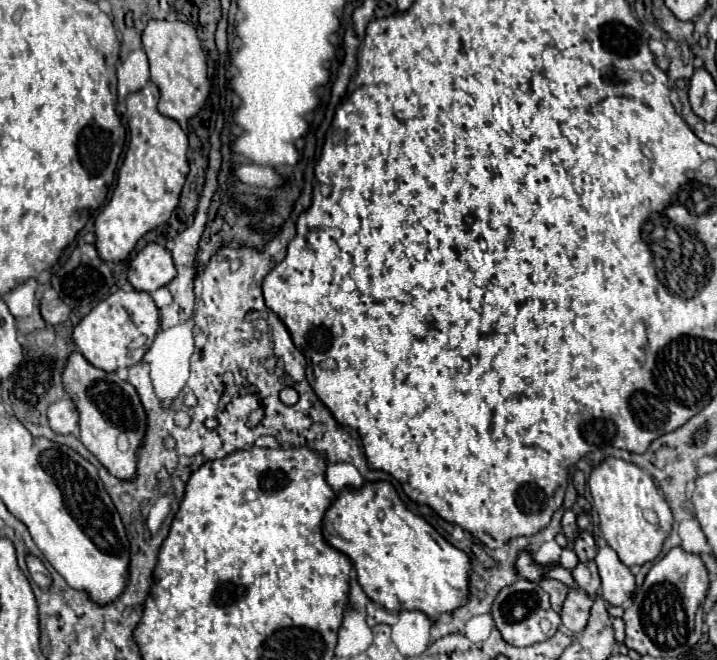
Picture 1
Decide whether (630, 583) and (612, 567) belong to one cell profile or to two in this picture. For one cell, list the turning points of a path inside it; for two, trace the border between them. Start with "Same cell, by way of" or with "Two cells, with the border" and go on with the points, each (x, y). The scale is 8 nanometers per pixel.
Same cell, by way of (624, 572)

